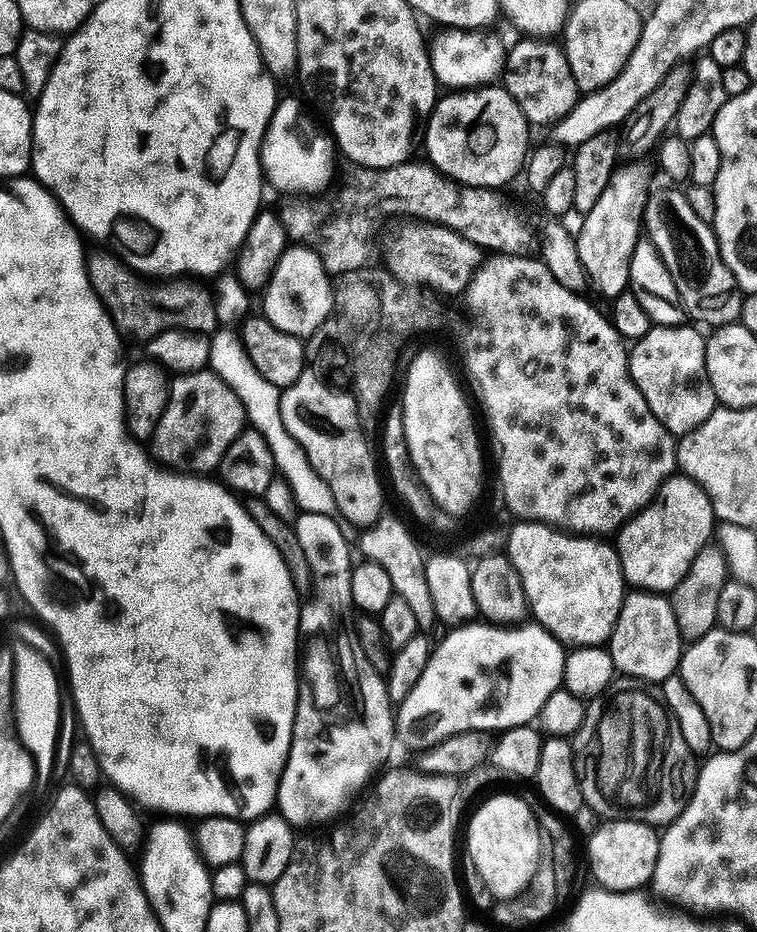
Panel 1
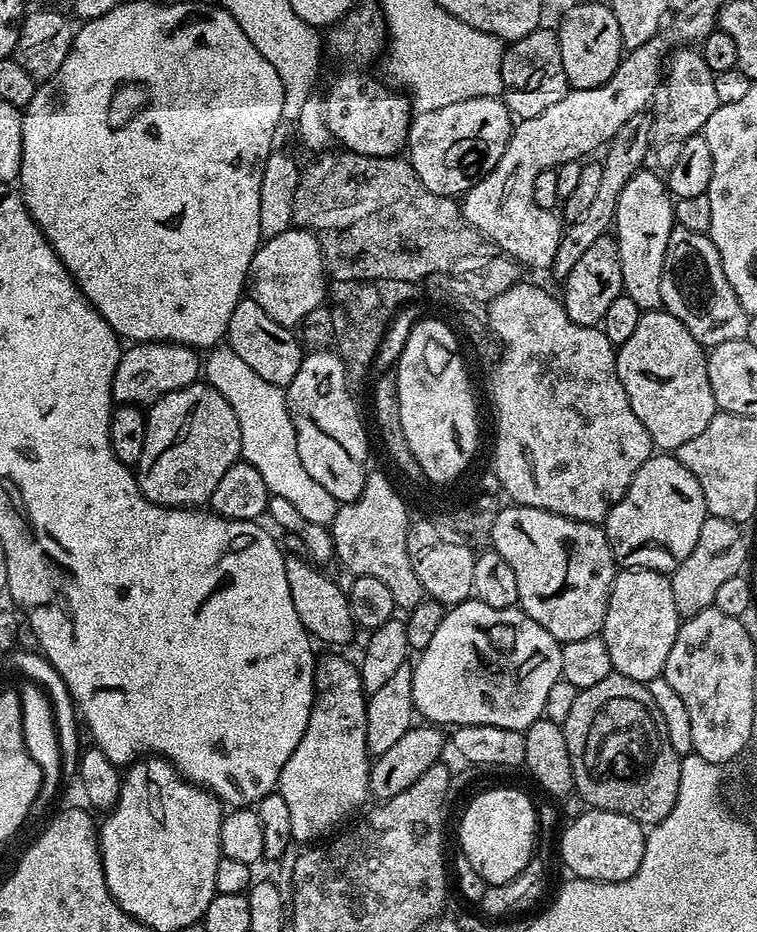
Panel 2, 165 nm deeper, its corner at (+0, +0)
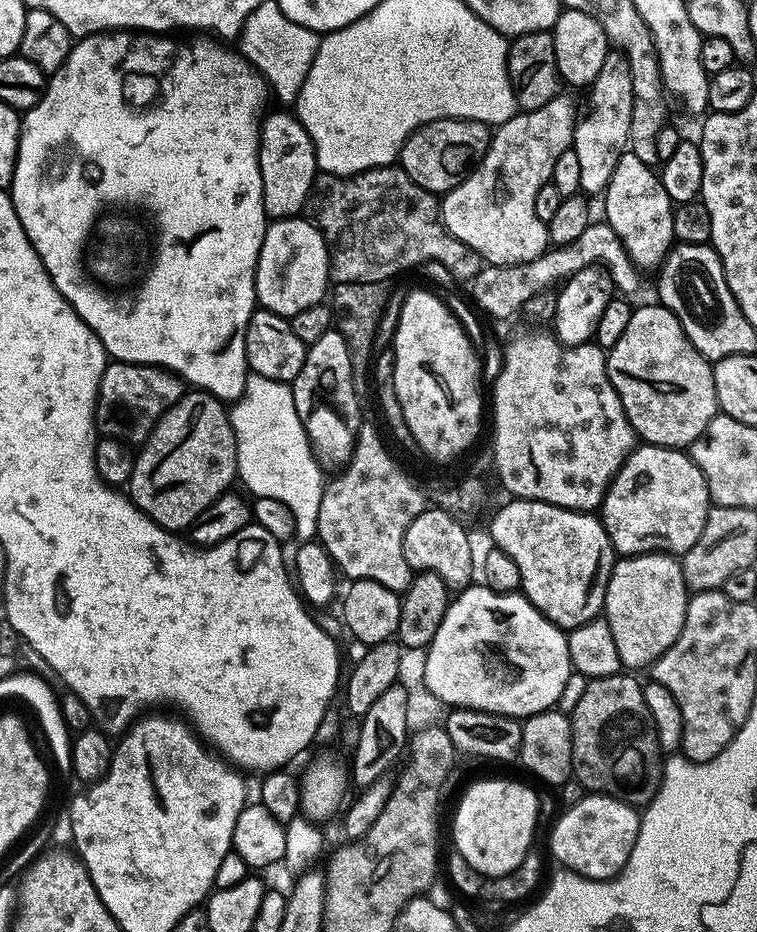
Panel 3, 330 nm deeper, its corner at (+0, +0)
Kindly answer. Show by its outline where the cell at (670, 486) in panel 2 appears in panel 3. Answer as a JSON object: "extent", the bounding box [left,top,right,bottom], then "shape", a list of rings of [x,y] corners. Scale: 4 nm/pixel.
{"extent":[598,443,709,557],"shape":[[[641,443],[632,449],[612,480],[598,516],[604,522],[613,550],[621,557],[639,556],[642,550],[683,554],[698,542],[709,507],[702,470],[698,470],[687,451]]]}

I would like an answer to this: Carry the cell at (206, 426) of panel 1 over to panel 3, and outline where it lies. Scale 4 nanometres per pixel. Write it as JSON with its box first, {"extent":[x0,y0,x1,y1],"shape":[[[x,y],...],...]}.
{"extent":[126,390,237,533],"shape":[[[203,390],[185,391],[184,397],[175,404],[152,428],[148,439],[135,453],[132,461],[132,477],[126,485],[127,495],[136,507],[142,509],[158,526],[167,532],[183,533],[213,504],[217,498],[233,487],[237,479],[236,435],[232,429],[229,409],[217,396]]]}

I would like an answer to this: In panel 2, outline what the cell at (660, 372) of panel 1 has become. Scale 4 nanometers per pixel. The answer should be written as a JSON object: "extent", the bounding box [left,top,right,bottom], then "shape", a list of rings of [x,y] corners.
{"extent":[616,310,717,450],"shape":[[[648,310],[641,315],[634,334],[616,348],[618,378],[630,398],[630,410],[638,414],[638,422],[646,426],[653,445],[660,450],[675,450],[682,442],[690,442],[717,414],[714,390],[710,390],[708,357],[700,344],[674,318],[663,310]]]}

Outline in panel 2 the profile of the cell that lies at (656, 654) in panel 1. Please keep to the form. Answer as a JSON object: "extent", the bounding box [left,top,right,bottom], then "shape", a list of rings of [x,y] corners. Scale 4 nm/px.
{"extent":[602,568,681,685],"shape":[[[645,568],[617,571],[602,629],[613,673],[646,685],[663,676],[666,658],[670,658],[670,646],[674,646],[681,623],[680,611],[674,604],[672,581],[665,573]]]}

